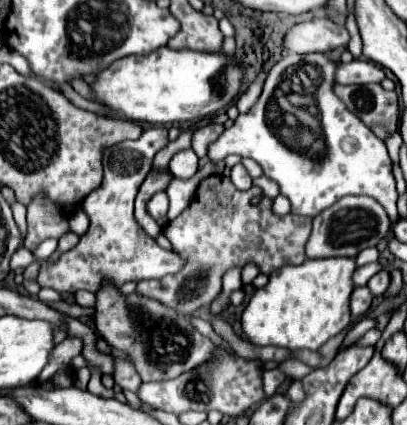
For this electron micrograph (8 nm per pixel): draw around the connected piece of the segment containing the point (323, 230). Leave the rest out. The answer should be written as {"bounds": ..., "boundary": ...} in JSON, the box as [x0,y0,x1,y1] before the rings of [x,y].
{"bounds":[306,195,390,259],"boundary":[[[348,195],[314,217],[314,227],[306,243],[306,259],[356,257],[362,249],[374,247],[390,231],[390,221],[382,205],[366,195]]]}

